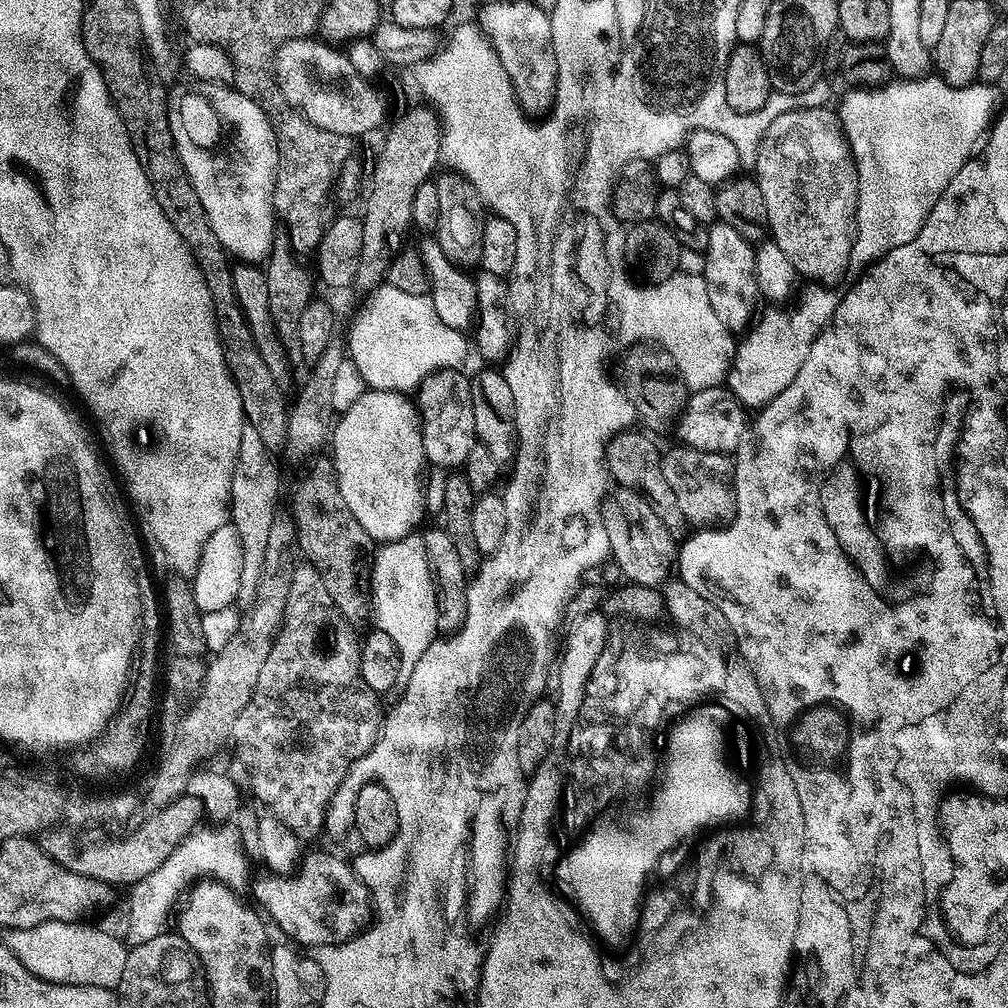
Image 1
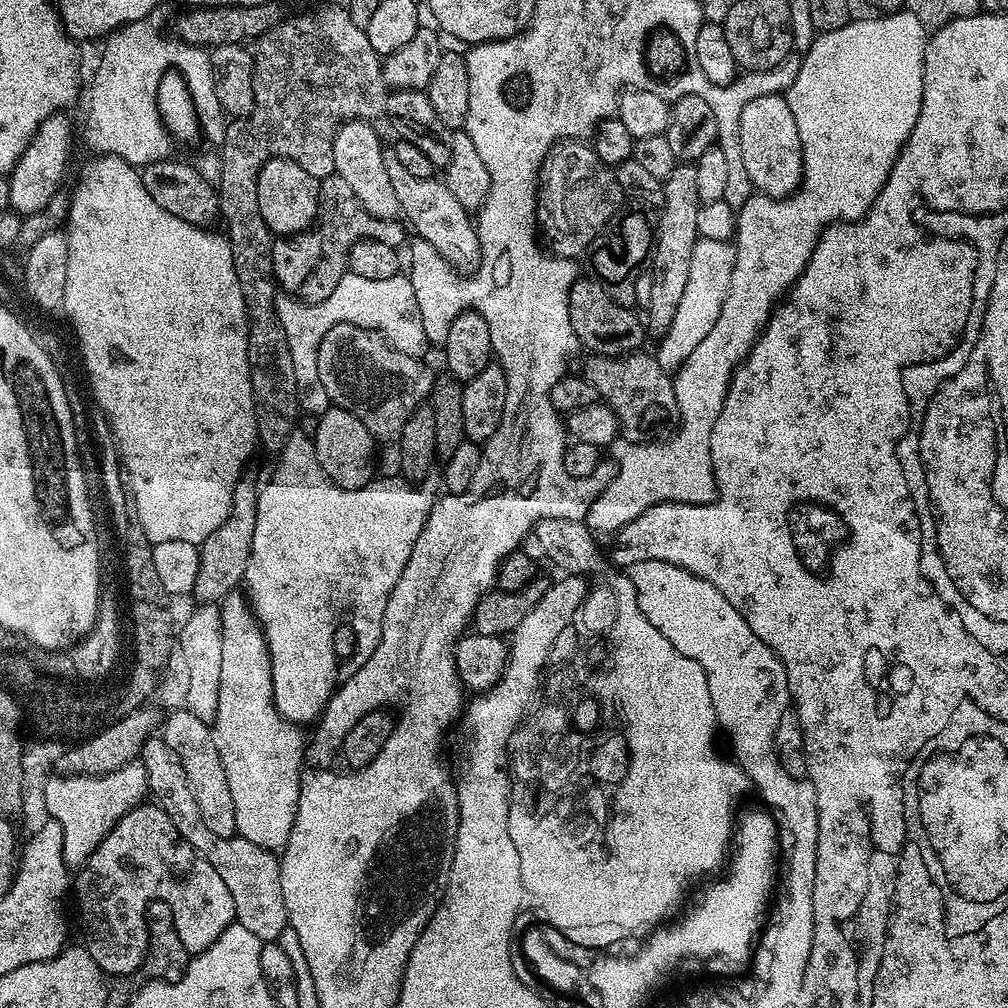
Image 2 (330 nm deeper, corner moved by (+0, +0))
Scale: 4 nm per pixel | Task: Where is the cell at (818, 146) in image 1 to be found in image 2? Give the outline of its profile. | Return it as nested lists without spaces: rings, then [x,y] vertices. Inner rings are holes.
[[[777,94],[746,102],[738,134],[742,146],[742,162],[746,162],[748,182],[753,189],[773,198],[792,195],[799,188],[800,180],[804,176],[804,163],[798,138],[798,125],[794,122],[794,114],[790,114],[787,99]]]

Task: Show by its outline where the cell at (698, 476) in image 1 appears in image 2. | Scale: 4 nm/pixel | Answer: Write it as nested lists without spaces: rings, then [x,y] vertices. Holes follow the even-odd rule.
[[[637,350],[627,356],[589,355],[584,364],[582,375],[600,391],[600,400],[607,403],[609,408],[616,411],[619,427],[625,441],[637,439],[636,424],[664,424],[668,419],[677,415],[676,395],[672,385],[673,377],[667,372],[655,355],[647,351]]]

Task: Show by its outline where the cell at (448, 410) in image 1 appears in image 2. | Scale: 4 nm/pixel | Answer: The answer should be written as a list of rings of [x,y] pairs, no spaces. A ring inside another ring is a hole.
[[[336,324],[330,330],[326,330],[318,346],[318,378],[322,378],[322,386],[326,386],[329,401],[335,407],[358,417],[362,426],[366,426],[366,430],[370,430],[370,434],[377,441],[395,441],[416,408],[429,399],[434,372],[431,372],[424,362],[423,359],[407,356],[391,347],[381,333],[353,324]]]

